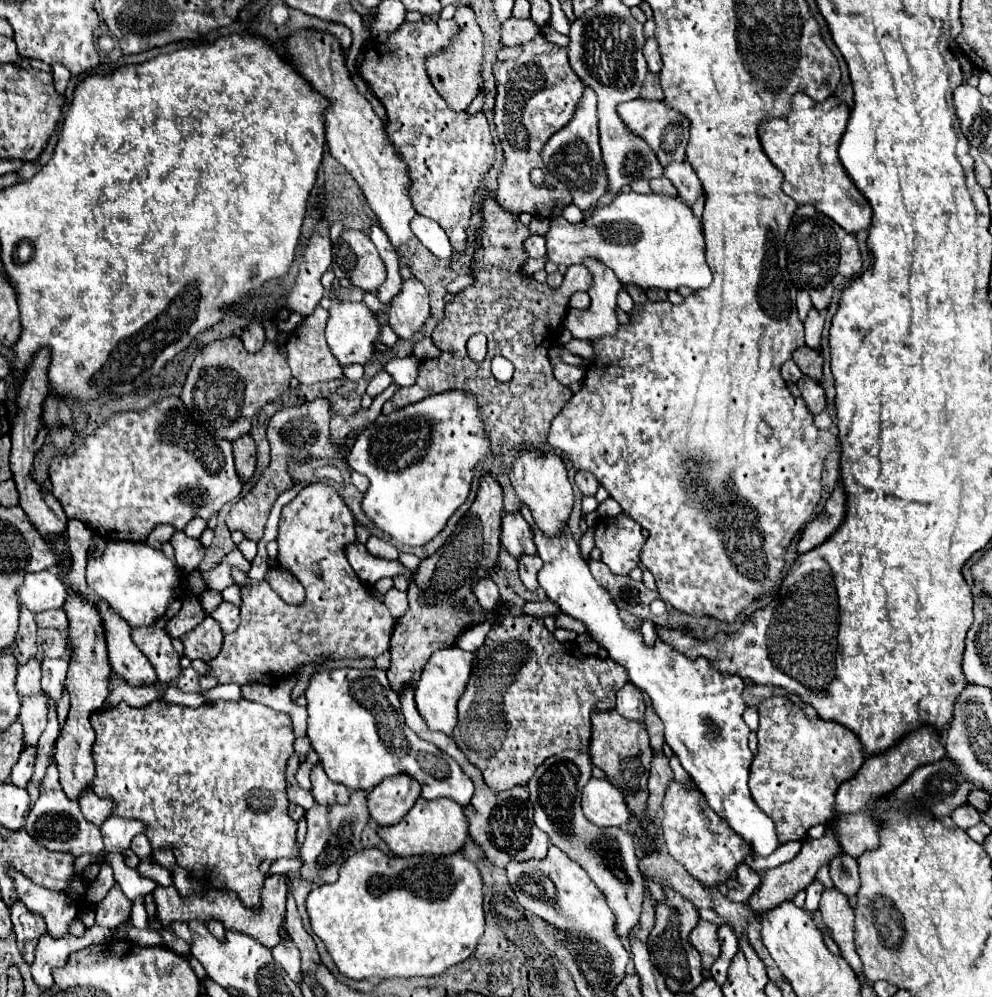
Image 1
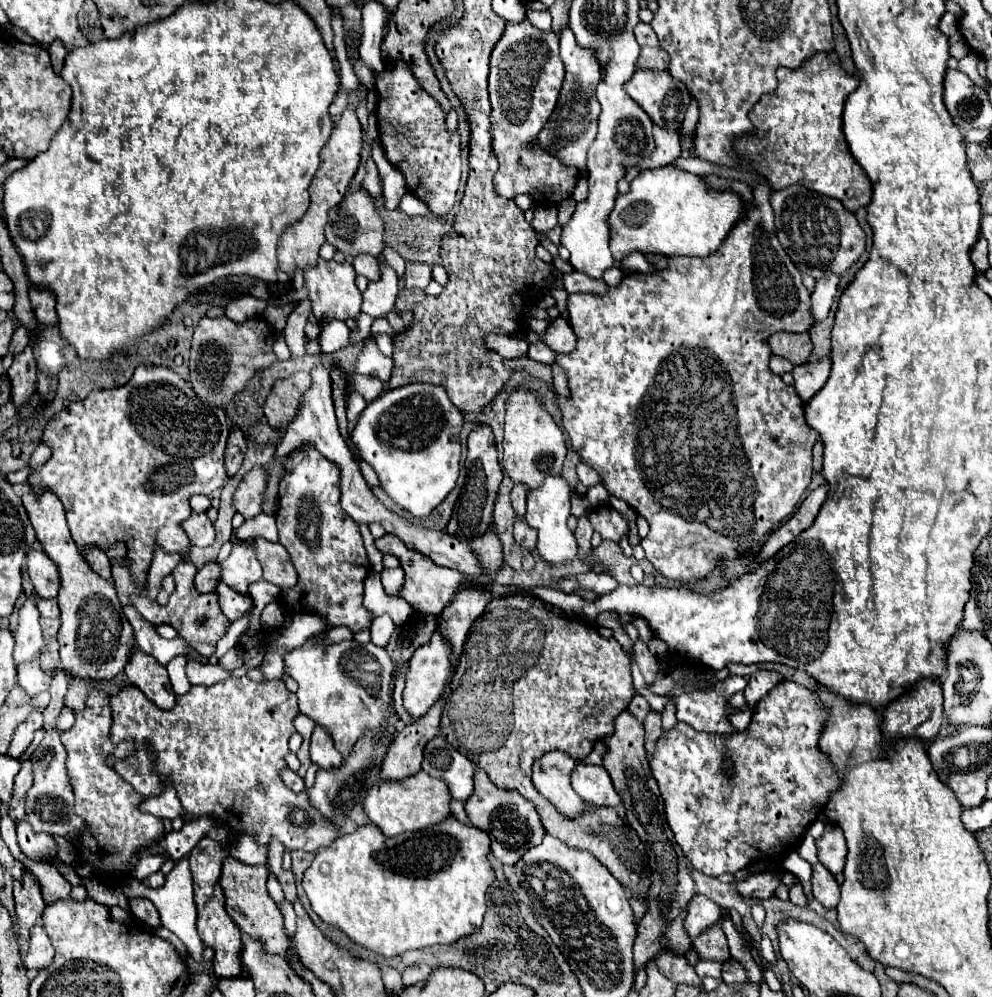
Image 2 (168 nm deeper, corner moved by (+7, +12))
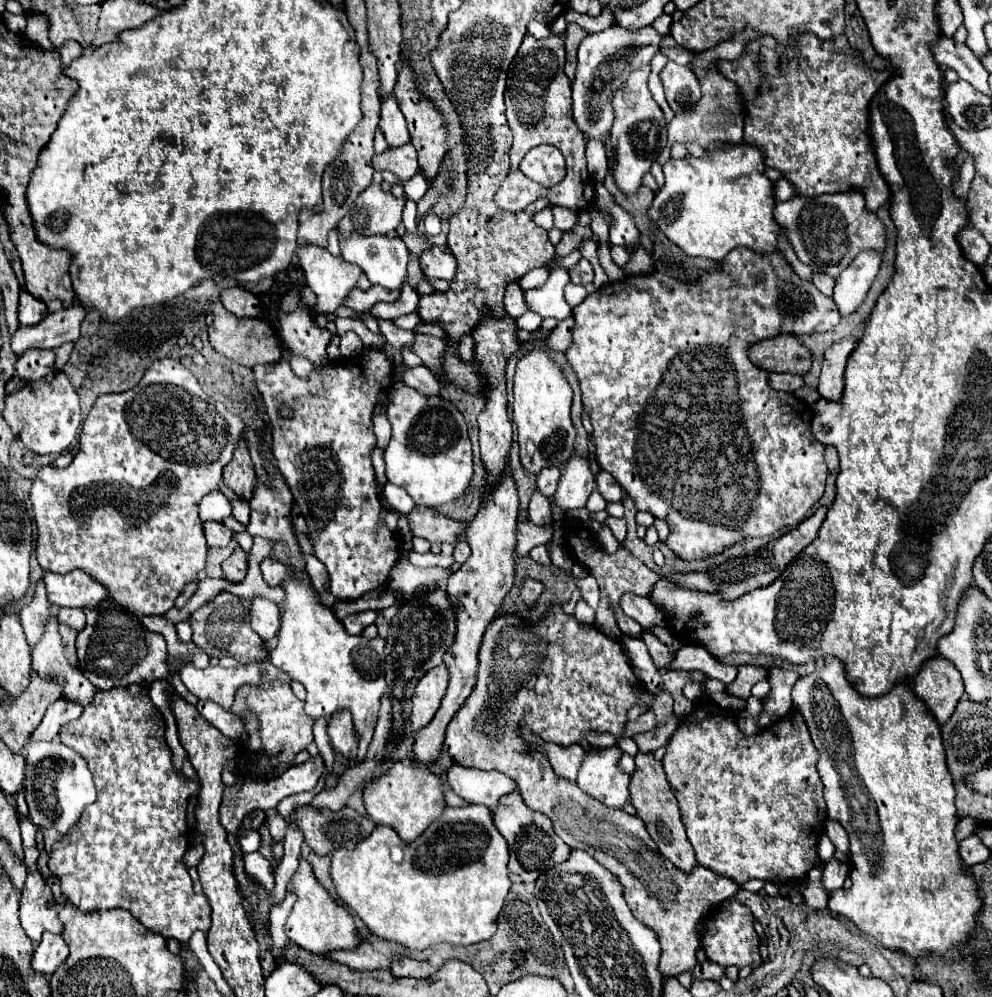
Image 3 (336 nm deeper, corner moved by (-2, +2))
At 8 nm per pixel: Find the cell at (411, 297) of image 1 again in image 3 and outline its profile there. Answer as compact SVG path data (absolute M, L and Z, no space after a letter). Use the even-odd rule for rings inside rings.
M433 246L433 248L425 250L425 254L421 254L419 262L421 262L423 274L429 278L443 278L449 282L455 276L457 262L453 260L453 254L449 254L447 248Z

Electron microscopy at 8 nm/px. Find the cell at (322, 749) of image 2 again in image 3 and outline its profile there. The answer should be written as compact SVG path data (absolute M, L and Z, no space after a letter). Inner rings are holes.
M341 710L329 718L329 738L331 746L347 758L357 756L357 730L353 730L353 716L349 710Z

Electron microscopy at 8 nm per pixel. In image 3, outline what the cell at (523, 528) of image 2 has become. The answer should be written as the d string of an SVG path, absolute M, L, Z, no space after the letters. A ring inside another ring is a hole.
M535 490L531 494L531 502L529 502L529 522L543 526L551 522L551 506L549 506L549 498L543 498L539 490Z

